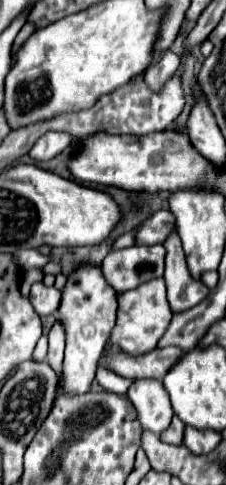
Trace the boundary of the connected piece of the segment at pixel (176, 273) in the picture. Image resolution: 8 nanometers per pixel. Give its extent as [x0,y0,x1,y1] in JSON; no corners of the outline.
[165,234,209,314]

